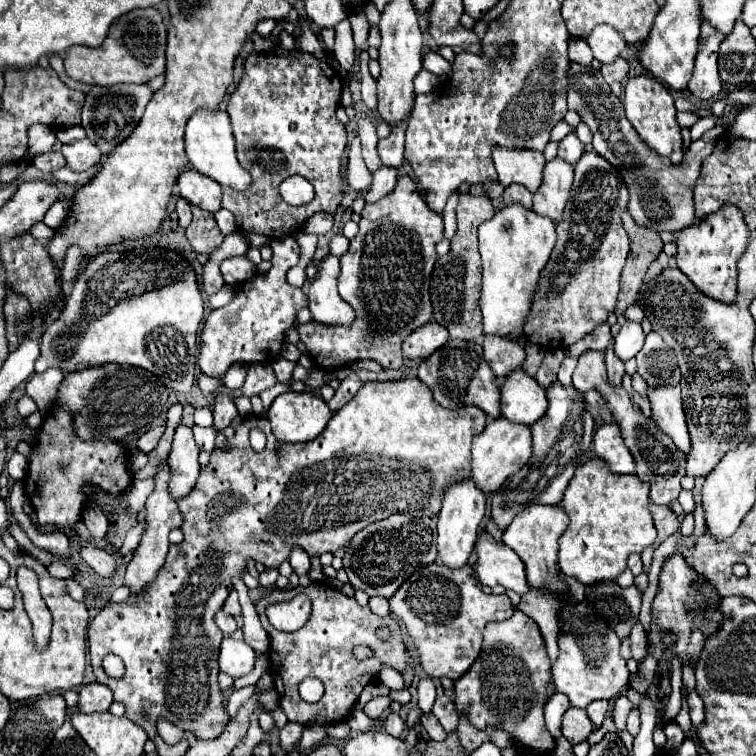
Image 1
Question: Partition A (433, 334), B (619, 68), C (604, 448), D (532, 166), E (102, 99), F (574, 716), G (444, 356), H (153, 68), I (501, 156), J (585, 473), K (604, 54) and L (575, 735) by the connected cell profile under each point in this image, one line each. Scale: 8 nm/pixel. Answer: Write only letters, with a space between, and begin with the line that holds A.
A
B
C
D I
E
F L
G
H
J
K

